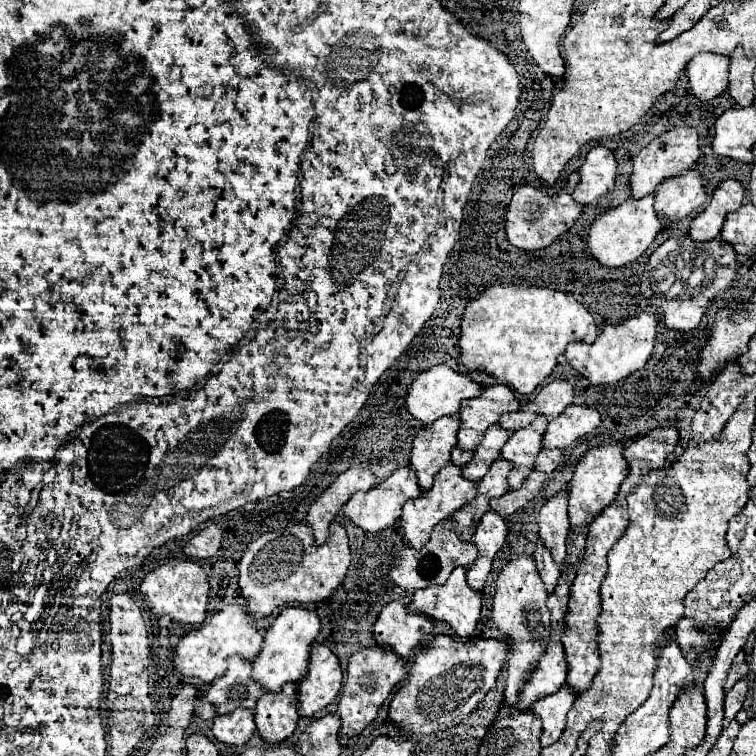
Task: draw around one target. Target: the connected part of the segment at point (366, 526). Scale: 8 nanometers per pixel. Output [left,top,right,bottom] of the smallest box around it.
[344,467,422,533]

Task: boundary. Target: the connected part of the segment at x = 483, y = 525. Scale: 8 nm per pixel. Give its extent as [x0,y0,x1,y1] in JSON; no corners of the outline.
[474,511,510,563]

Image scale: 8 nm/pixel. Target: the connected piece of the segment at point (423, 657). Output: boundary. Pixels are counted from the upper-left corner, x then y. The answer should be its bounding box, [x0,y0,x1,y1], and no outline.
[390,635,508,735]

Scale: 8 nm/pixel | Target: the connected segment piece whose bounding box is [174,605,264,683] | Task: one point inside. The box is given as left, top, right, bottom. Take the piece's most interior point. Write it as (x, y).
(205, 652)

